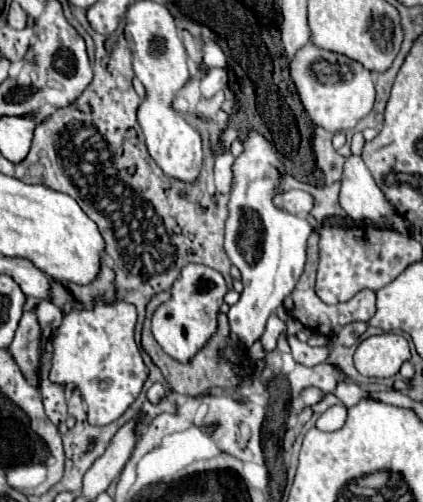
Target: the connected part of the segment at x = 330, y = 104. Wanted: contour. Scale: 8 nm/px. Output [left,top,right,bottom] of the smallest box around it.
[288,43,374,133]

